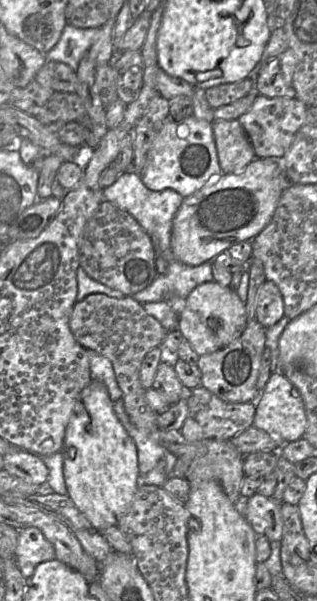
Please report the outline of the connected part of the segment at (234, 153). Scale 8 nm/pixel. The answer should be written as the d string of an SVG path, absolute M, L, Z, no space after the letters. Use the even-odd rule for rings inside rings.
M238 119L214 120L212 126L222 174L238 173L255 159L254 149Z

